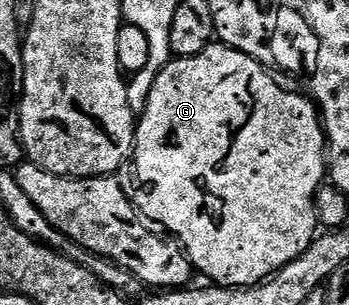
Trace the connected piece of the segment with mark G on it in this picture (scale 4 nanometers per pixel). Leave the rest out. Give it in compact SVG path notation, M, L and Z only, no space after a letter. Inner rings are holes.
M211 44L204 52L200 52L191 58L174 58L168 65L161 67L157 72L159 74L155 76L154 83L150 86L150 95L146 98L146 107L140 110L140 117L137 119L134 127L134 149L132 151L132 166L134 162L134 190L132 186L132 201L134 205L138 207L138 211L142 213L147 220L153 223L155 227L161 228L167 235L177 239L182 249L186 251L186 256L190 259L190 263L193 264L195 271L197 271L201 277L202 274L206 277L203 279L209 280L211 283L219 286L256 286L260 282L265 282L266 279L271 277L275 272L283 270L288 264L292 264L292 260L296 260L296 256L300 256L304 253L305 250L314 243L314 239L320 230L318 217L316 216L314 197L318 189L324 185L328 178L328 143L326 141L324 123L318 113L317 105L315 105L305 93L302 93L303 95L289 94L289 92L273 78L275 75L271 73L267 67L263 66L261 62L257 62L252 56L248 56L244 52L233 50L231 46Z

